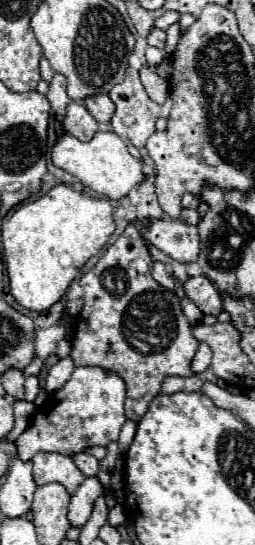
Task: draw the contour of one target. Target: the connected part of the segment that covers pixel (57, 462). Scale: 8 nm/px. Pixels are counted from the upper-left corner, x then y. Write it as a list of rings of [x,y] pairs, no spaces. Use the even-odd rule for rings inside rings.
[[[37,453],[33,457],[33,479],[37,485],[61,483],[73,495],[85,481],[85,475],[77,469],[73,459],[59,453]]]

